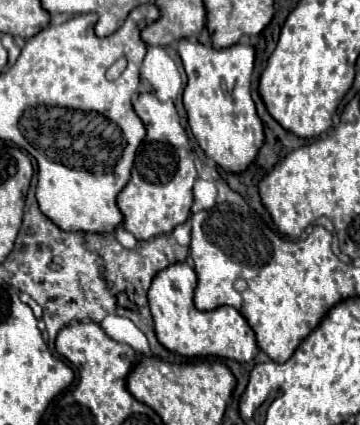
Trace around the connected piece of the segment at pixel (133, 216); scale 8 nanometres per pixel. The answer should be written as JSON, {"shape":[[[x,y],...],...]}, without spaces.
{"shape":[[[143,92],[135,96],[133,108],[143,120],[147,136],[137,150],[131,180],[117,196],[117,206],[123,214],[123,228],[137,240],[149,240],[187,222],[193,204],[191,190],[197,178],[197,168],[187,142],[187,132],[181,128],[177,108],[171,100],[161,102],[155,94]]]}

